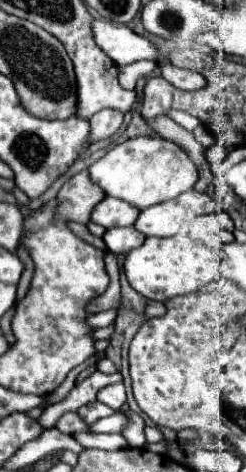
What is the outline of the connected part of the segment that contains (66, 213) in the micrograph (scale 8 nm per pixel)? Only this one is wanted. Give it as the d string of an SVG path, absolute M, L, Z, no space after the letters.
M81 171L73 175L59 191L57 195L57 211L55 217L63 221L77 221L77 223L89 223L91 209L105 197L103 189L91 183L89 173Z

